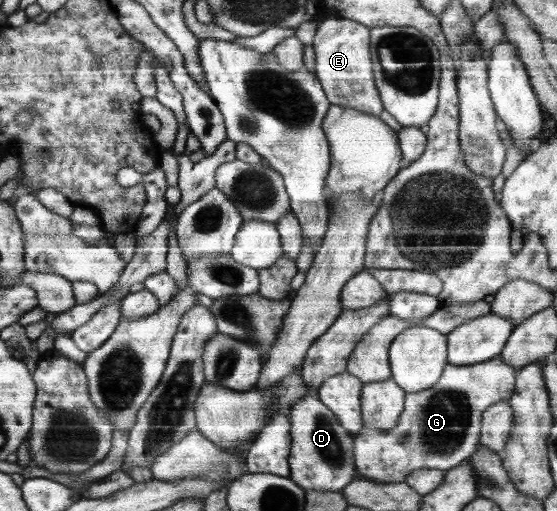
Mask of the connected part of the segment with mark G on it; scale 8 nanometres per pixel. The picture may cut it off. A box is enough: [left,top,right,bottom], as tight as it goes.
[354,357,518,483]

